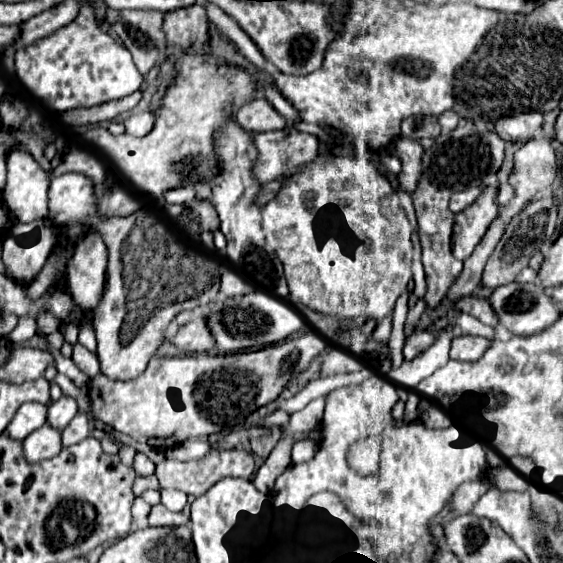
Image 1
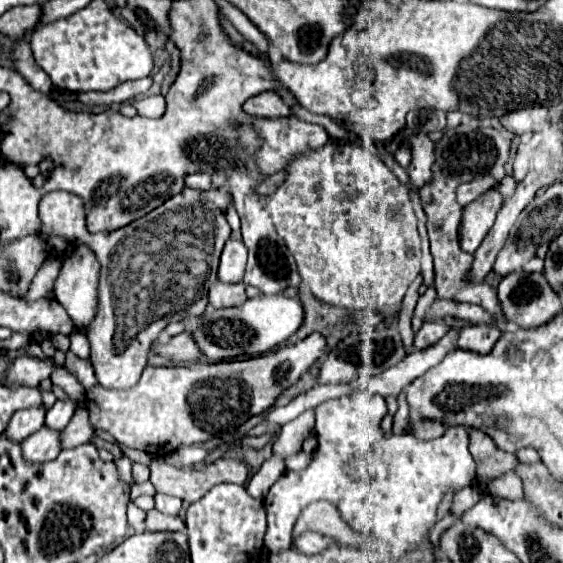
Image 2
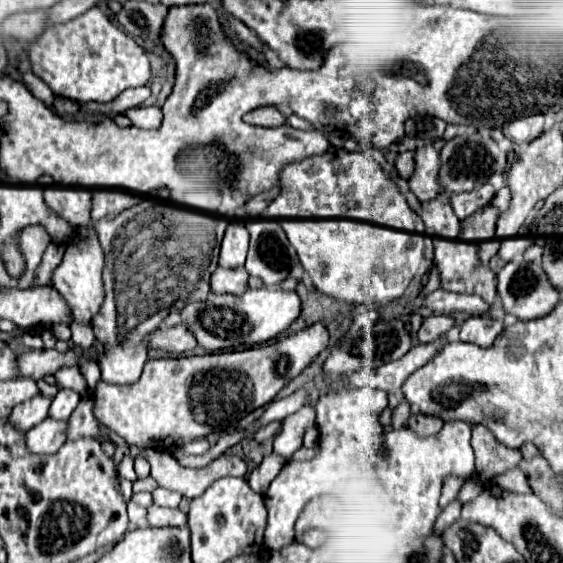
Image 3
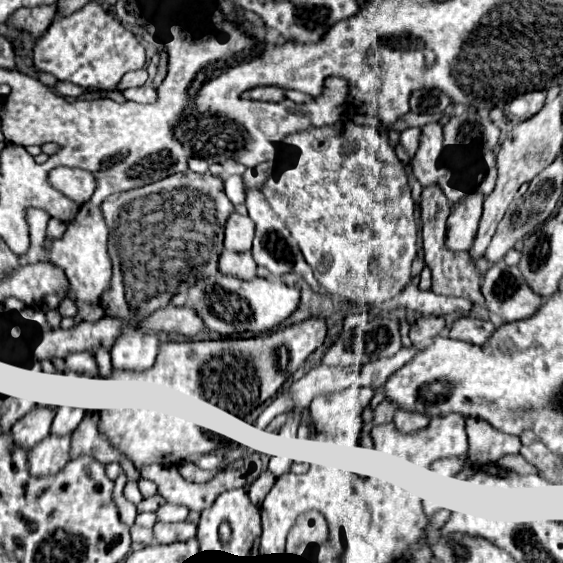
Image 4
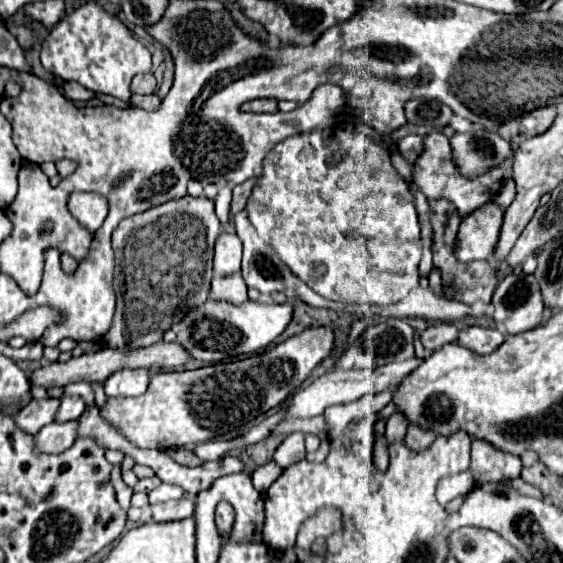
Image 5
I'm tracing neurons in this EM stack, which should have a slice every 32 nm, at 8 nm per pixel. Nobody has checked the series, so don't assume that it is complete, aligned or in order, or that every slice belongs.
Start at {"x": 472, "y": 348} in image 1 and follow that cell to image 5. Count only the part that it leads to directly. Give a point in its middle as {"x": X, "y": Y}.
{"x": 483, "y": 342}

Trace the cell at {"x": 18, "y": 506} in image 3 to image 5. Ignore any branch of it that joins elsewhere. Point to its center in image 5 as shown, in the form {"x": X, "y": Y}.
{"x": 51, "y": 512}

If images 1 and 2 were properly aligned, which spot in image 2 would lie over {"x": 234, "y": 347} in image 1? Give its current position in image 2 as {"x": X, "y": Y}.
{"x": 226, "y": 356}

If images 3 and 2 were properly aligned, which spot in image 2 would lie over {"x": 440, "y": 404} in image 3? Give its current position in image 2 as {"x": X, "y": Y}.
{"x": 439, "y": 411}

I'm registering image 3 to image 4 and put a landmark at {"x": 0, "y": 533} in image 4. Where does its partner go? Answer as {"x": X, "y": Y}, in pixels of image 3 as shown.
{"x": 5, "y": 503}

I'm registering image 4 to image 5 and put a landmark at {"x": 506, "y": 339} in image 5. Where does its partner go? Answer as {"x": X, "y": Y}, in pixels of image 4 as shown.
{"x": 499, "y": 328}

